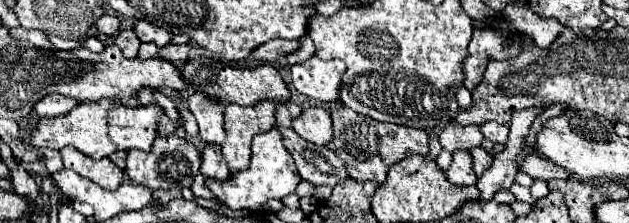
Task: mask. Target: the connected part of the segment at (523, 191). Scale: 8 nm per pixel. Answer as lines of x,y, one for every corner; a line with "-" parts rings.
514,183
511,188
511,192
514,194
516,200
521,202
526,202
532,206
536,203
534,199
532,199
530,189
527,187
523,187
518,185
517,183

